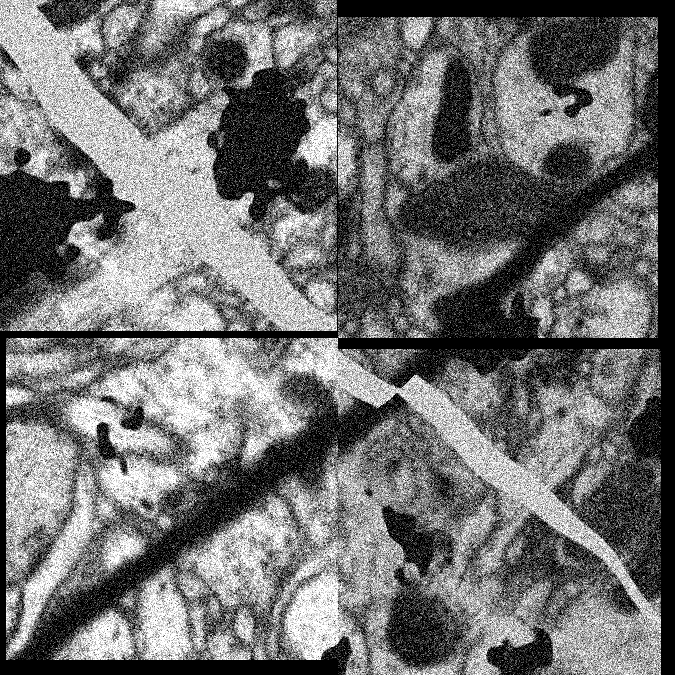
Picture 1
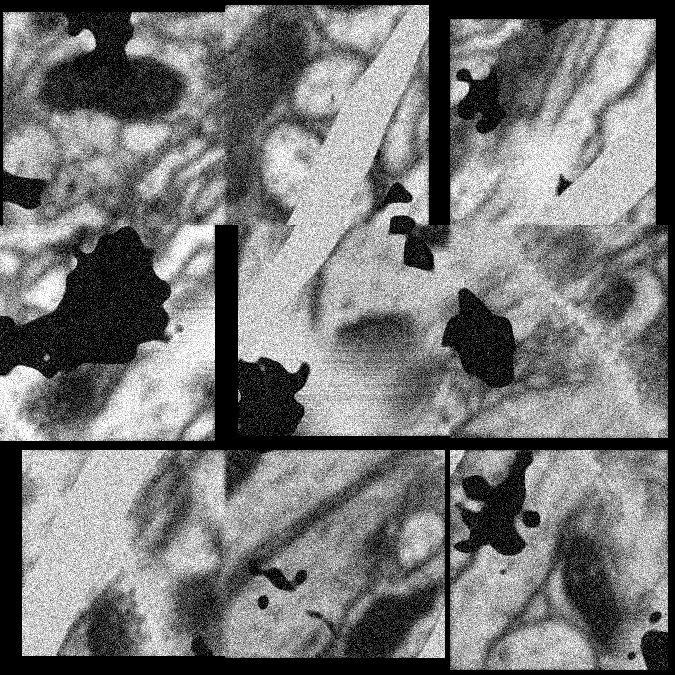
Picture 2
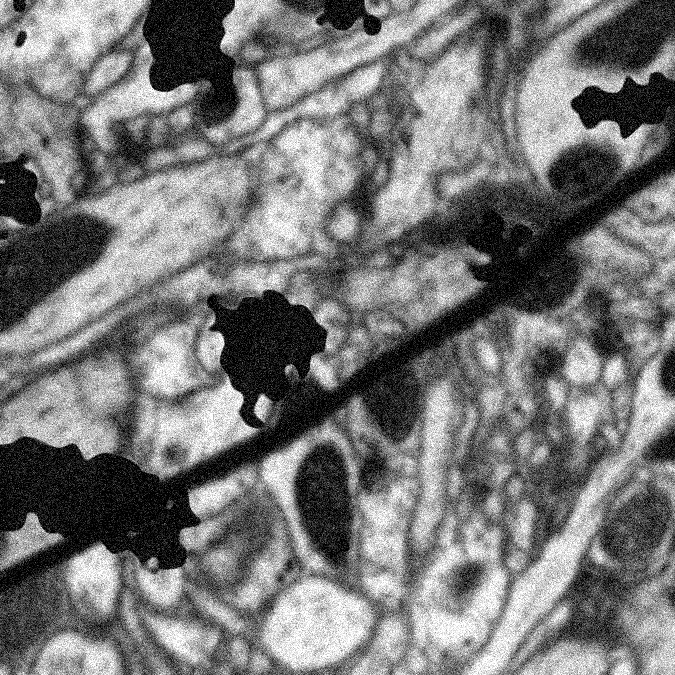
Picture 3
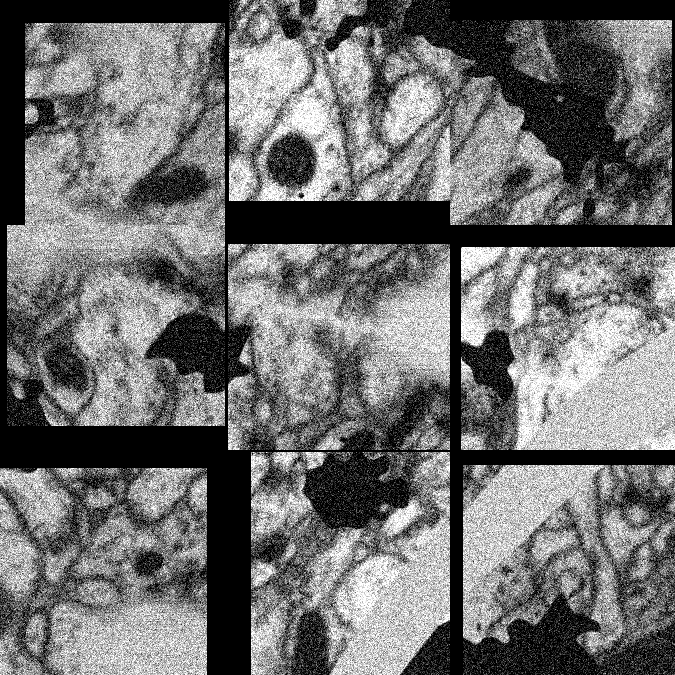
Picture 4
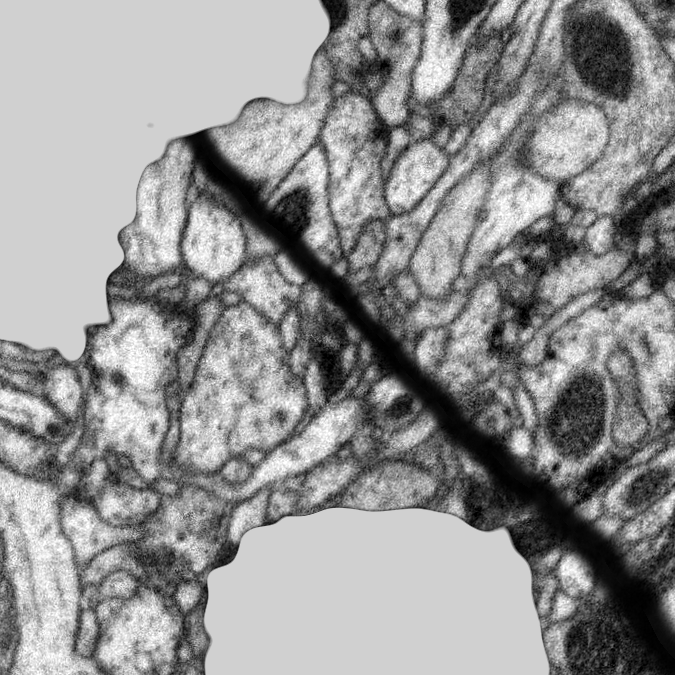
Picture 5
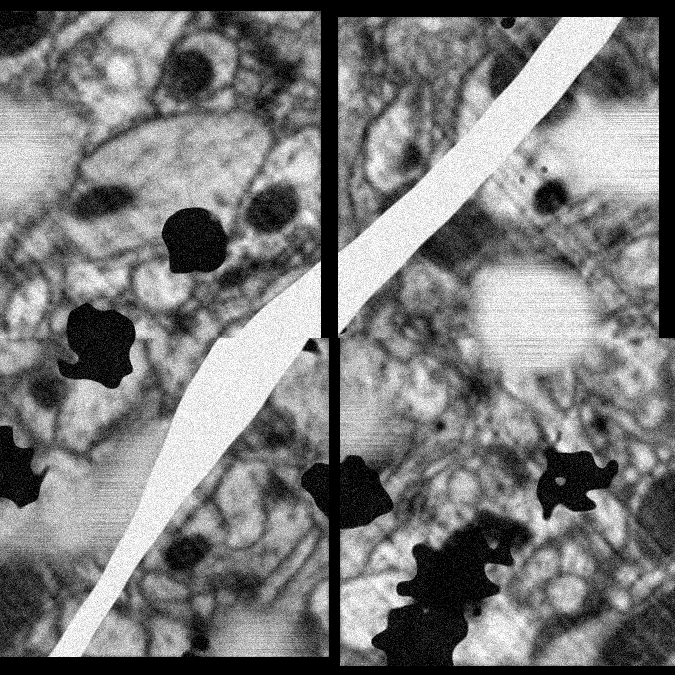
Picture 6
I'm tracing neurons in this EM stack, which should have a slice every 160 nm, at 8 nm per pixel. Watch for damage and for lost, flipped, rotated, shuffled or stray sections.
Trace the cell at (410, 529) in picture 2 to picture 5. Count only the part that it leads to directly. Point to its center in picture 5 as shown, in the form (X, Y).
(212, 243)

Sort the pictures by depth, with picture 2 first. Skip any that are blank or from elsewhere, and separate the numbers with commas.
2, 3, 1, 6, 4, 5

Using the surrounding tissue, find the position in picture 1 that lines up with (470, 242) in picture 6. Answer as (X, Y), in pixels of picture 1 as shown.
(476, 217)

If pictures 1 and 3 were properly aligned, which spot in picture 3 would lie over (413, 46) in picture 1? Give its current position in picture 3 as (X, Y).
(415, 69)

